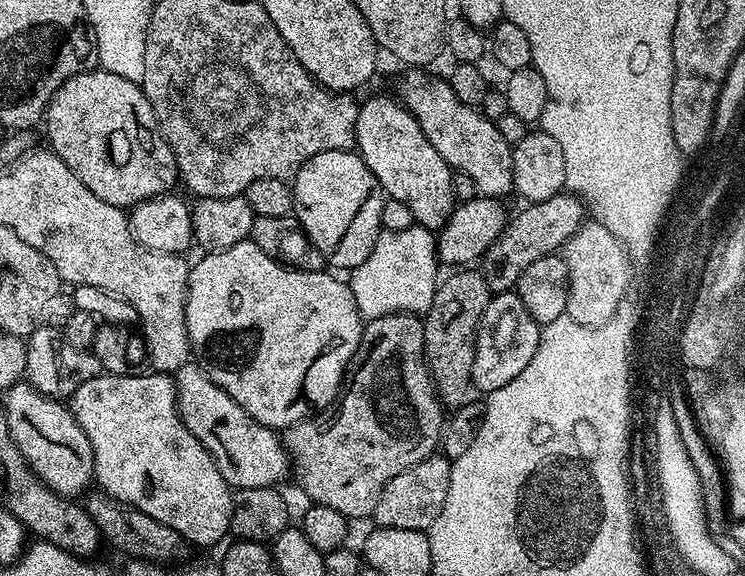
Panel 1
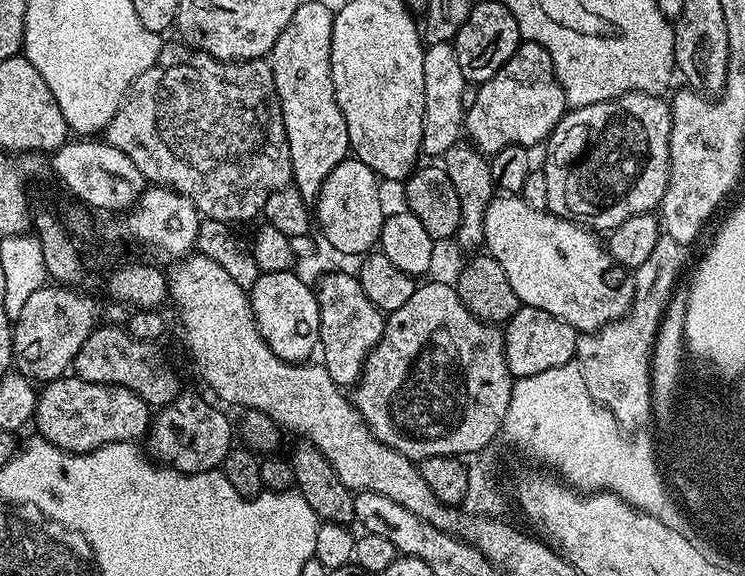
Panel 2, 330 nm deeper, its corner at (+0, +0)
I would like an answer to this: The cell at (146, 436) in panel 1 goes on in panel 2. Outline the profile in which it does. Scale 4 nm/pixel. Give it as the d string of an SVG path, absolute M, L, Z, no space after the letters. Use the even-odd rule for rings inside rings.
M181 394L172 401L171 404L159 409L152 417L150 425L150 441L152 440L152 448L157 452L159 459L165 465L171 466L179 470L179 472L199 473L208 464L208 460L216 464L214 466L223 465L229 448L233 447L232 432L234 436L234 424L228 421L228 416L224 412L219 412L214 408L208 412L208 404L200 396L187 396Z

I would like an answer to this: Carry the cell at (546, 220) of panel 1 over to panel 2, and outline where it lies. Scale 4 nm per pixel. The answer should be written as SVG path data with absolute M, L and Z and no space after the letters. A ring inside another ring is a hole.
M627 92L612 100L594 102L585 108L574 108L565 111L558 128L561 140L553 146L548 161L542 165L546 178L547 211L553 216L572 220L589 230L604 234L626 222L626 218L659 209L660 199L666 194L668 185L672 129L672 110L663 95Z

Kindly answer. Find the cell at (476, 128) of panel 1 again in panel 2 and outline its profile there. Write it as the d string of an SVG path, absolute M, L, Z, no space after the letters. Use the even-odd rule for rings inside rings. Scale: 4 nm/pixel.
M496 194L486 206L483 247L506 270L506 278L516 297L525 308L546 310L562 322L575 328L577 333L597 332L607 324L619 320L632 308L635 282L629 269L618 264L608 251L605 241L595 231L572 220L562 220L547 210L530 206L519 194Z

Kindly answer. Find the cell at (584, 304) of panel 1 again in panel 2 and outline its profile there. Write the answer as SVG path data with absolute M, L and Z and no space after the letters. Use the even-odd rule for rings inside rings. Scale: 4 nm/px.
M635 319L629 324L617 320L597 332L583 333L576 341L575 359L584 374L586 390L625 430L648 424L652 416L652 354L657 339Z

